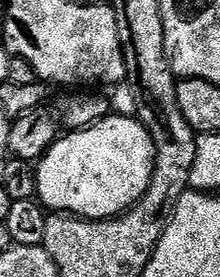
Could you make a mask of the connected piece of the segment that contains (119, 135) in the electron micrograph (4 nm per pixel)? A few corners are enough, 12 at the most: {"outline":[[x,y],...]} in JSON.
{"outline":[[110,113],[35,164],[49,212],[114,219],[146,193],[156,146]]}

